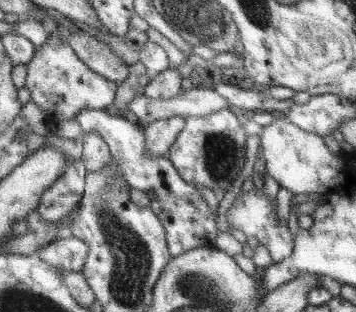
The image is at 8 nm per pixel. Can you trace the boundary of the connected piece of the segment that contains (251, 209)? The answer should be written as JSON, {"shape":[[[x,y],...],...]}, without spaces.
{"shape":[[[251,189],[247,195],[236,199],[227,212],[227,221],[234,230],[242,230],[246,236],[256,236],[260,244],[270,252],[272,262],[278,263],[292,255],[294,239],[289,233],[287,222],[280,222],[276,213],[276,200],[271,202],[263,194],[262,189]]]}

